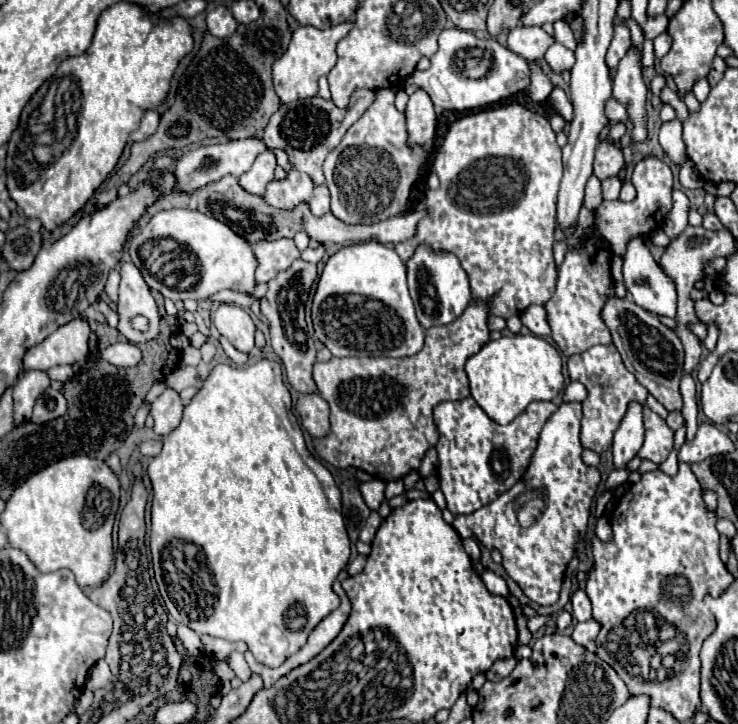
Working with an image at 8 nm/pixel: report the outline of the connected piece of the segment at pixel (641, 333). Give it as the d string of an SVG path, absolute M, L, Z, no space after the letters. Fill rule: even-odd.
M608 298L602 318L612 332L612 340L616 350L620 352L624 366L636 376L636 380L660 402L666 410L680 410L682 396L680 396L680 378L684 366L684 346L676 332L664 326L656 316L636 306L630 298Z

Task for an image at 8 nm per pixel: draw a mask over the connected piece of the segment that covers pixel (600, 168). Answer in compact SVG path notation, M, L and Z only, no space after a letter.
M600 142L600 146L596 148L596 158L594 158L594 176L598 180L616 176L622 164L624 164L622 150L612 142Z

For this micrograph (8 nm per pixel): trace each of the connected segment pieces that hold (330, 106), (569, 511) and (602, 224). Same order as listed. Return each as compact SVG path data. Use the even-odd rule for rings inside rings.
M358 88L356 92L352 92L350 104L344 110L340 110L332 100L324 100L320 96L314 96L314 98L308 98L308 100L298 100L298 102L292 102L292 104L284 104L270 118L270 122L266 124L266 130L262 130L258 134L258 138L270 150L282 148L290 156L290 160L296 166L296 170L306 172L316 184L324 184L322 162L324 162L326 154L332 152L332 148L336 148L340 144L340 140L346 134L346 130L374 102L374 96L376 96L374 90Z
M562 402L542 428L538 448L536 448L532 462L524 474L524 480L516 482L514 488L504 492L500 498L496 498L488 506L472 512L468 516L456 516L456 520L452 524L462 538L476 536L484 546L498 548L502 552L502 564L504 564L508 576L522 588L522 592L532 602L536 602L540 606L550 606L560 596L560 586L562 586L566 564L570 562L572 556L576 556L582 550L582 532L588 524L590 504L592 504L592 498L600 484L598 470L592 466L586 466L580 458L582 456L580 420L582 420L582 404L580 402ZM520 498L528 498L528 508L534 508L534 512L536 512L536 520L528 528L522 528L516 518L518 508L520 508L520 502L518 502Z
M654 156L640 160L634 168L632 184L638 190L638 196L634 202L602 202L596 208L598 234L610 244L616 256L624 256L624 248L628 246L628 240L632 240L632 236L648 238L650 234L660 230L664 226L666 216L672 210L672 196L670 196L672 194L672 172L662 160Z

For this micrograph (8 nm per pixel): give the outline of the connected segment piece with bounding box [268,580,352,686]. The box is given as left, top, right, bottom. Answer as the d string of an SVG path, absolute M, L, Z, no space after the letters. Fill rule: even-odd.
M336 580L334 582L334 590L338 590L338 594L342 596L342 604L340 608L336 608L332 614L328 614L308 636L308 642L300 648L300 652L296 652L294 656L290 656L280 668L270 668L268 670L268 686L272 686L278 678L286 676L290 670L298 668L300 664L306 664L308 660L312 660L314 656L318 656L338 634L340 634L340 628L344 628L344 622L348 620L350 616L350 610L352 610L352 604L346 596L346 592L342 590L340 582Z

